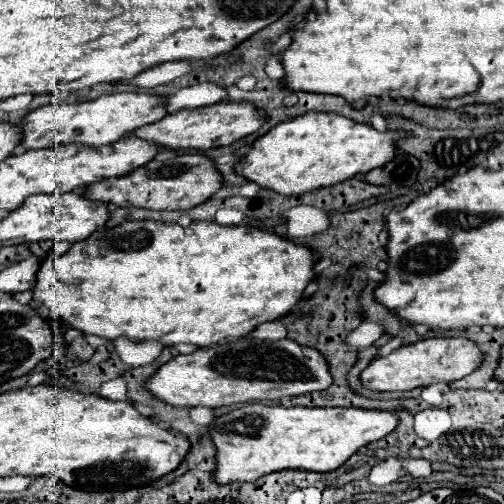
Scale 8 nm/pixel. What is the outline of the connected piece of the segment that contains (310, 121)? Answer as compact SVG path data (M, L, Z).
M308 112L280 122L256 138L250 152L234 166L234 172L260 188L274 190L282 196L298 196L388 164L394 158L396 140L398 132L378 132L372 126L338 114Z

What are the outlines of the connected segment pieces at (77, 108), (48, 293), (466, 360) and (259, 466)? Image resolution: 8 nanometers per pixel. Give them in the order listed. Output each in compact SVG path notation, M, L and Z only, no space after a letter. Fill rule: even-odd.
M116 92L82 104L40 106L28 112L18 126L22 128L22 146L26 150L56 148L62 144L102 146L118 142L134 128L158 122L162 116L166 116L166 100L162 96L152 96L144 92Z
M136 220L94 232L86 240L74 242L66 254L42 260L32 298L46 306L52 318L66 320L82 334L96 334L106 340L120 336L134 342L156 340L164 346L182 342L208 346L224 338L242 338L258 324L288 314L314 280L314 264L316 260L310 248L246 224L222 226L216 222L192 222L188 228L182 228L178 224Z
M428 338L414 344L406 344L390 352L388 356L374 358L364 372L360 382L374 392L394 392L394 390L414 390L436 382L452 382L474 372L482 362L482 352L478 346L466 338Z
M244 404L218 416L208 426L216 450L212 478L224 486L232 482L254 482L260 476L286 468L330 472L346 462L358 448L388 436L396 424L398 416L378 410Z

